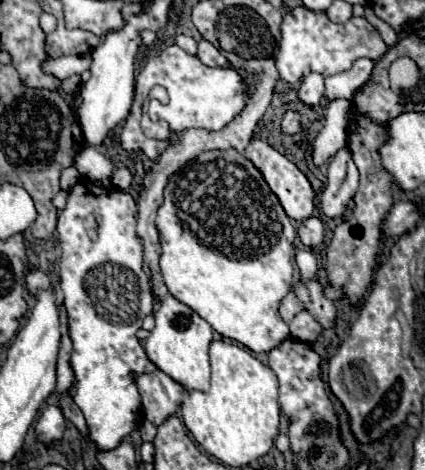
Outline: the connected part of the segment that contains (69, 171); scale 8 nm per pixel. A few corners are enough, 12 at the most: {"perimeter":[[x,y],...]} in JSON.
{"perimeter":[[75,166],[61,172],[61,190],[69,192],[79,180]]}

